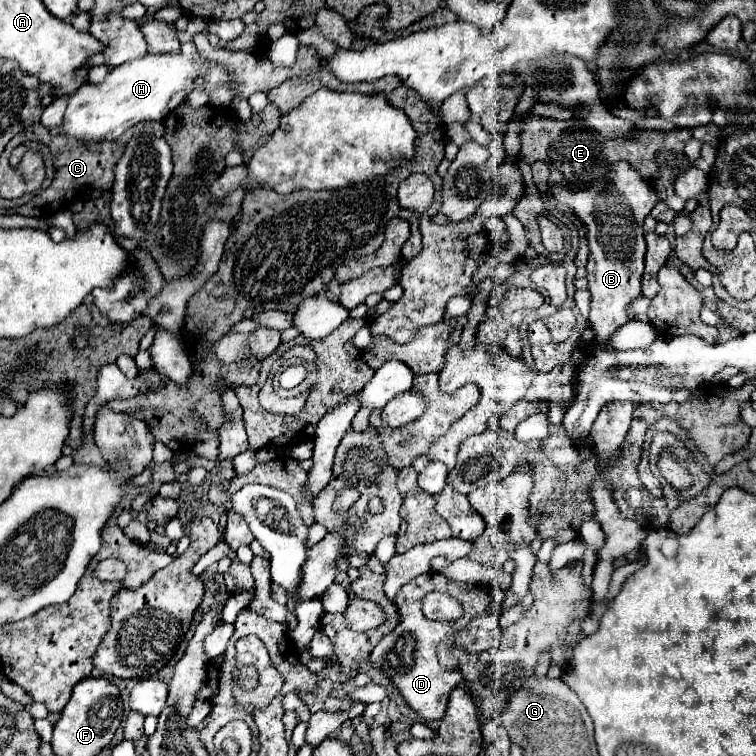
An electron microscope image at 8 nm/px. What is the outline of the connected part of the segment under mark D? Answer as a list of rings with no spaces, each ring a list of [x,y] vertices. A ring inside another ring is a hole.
[[[424,573],[424,575],[418,575],[416,579],[412,579],[410,583],[402,585],[402,589],[396,593],[394,601],[400,609],[402,623],[376,645],[376,653],[372,651],[368,655],[368,663],[372,667],[380,669],[394,683],[398,693],[404,697],[404,701],[420,717],[424,717],[426,721],[442,719],[442,715],[446,711],[448,695],[462,681],[462,673],[442,669],[442,665],[438,663],[438,657],[436,657],[436,647],[452,629],[464,629],[472,617],[480,615],[488,607],[490,597],[484,587],[450,581],[442,573]],[[430,591],[446,591],[450,597],[454,597],[456,601],[462,603],[464,613],[456,621],[456,625],[448,623],[448,621],[430,621],[422,615],[422,597]]]

